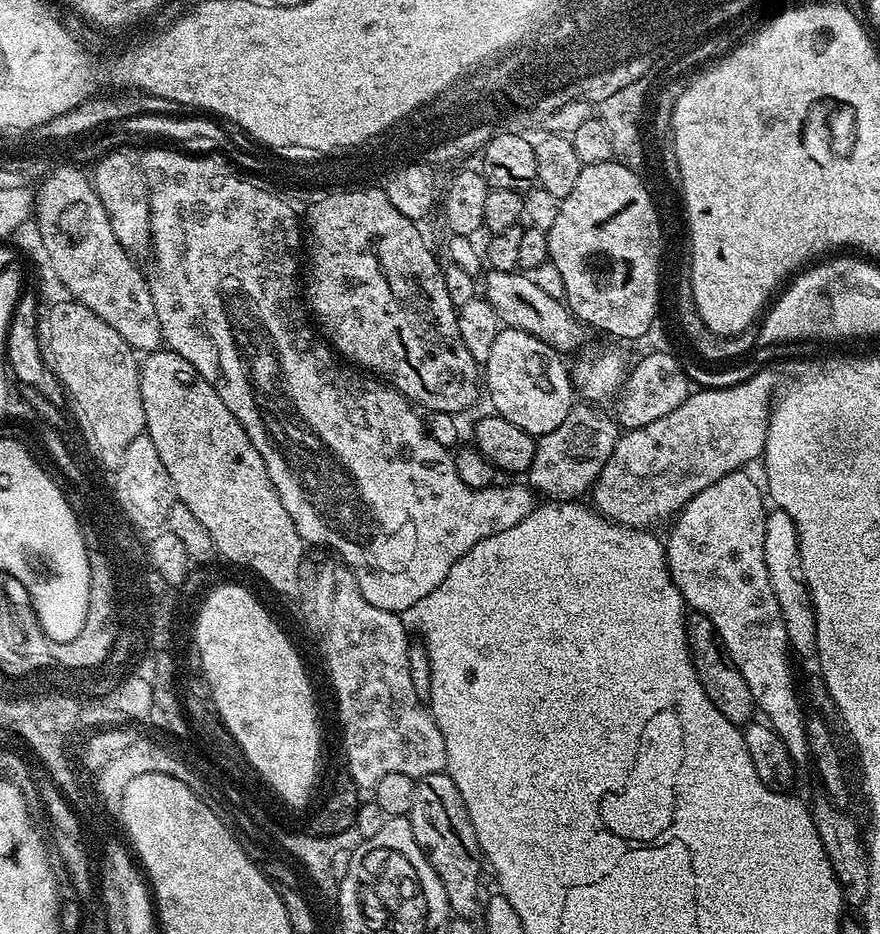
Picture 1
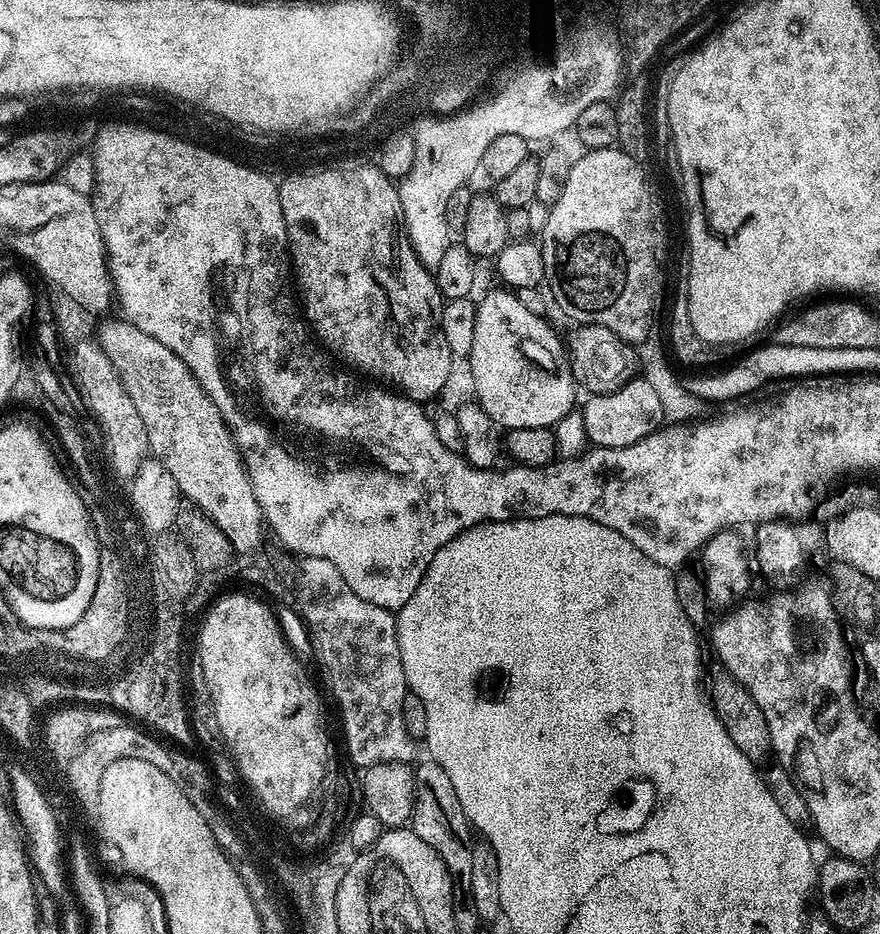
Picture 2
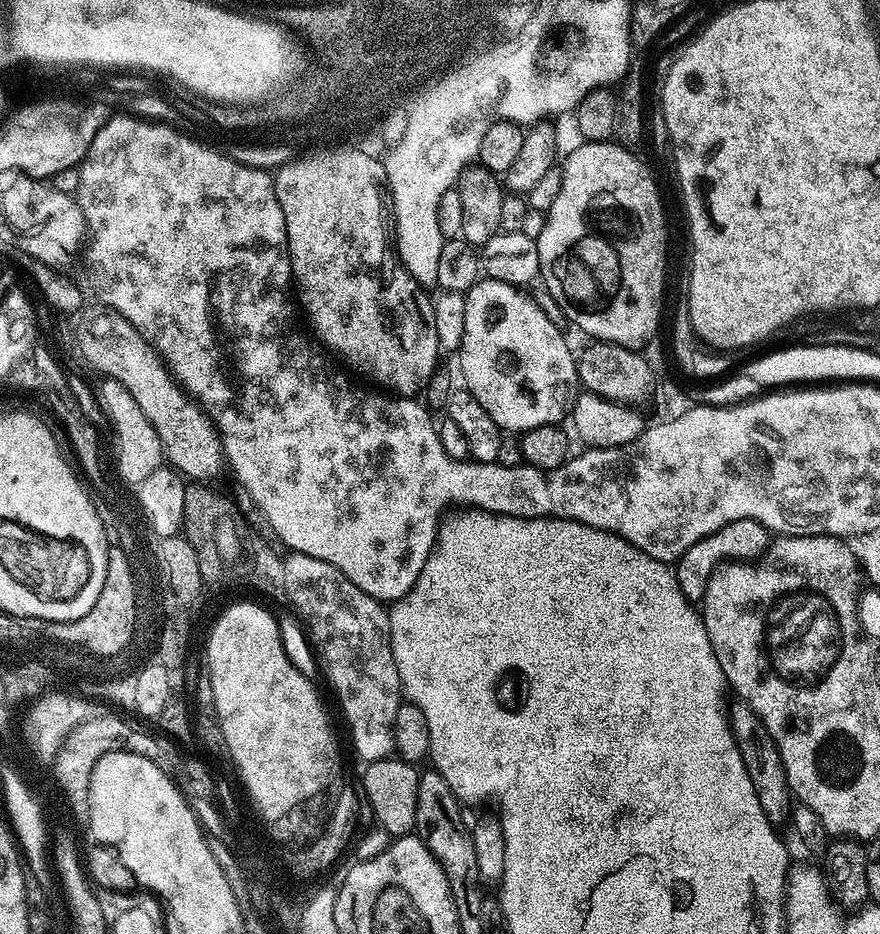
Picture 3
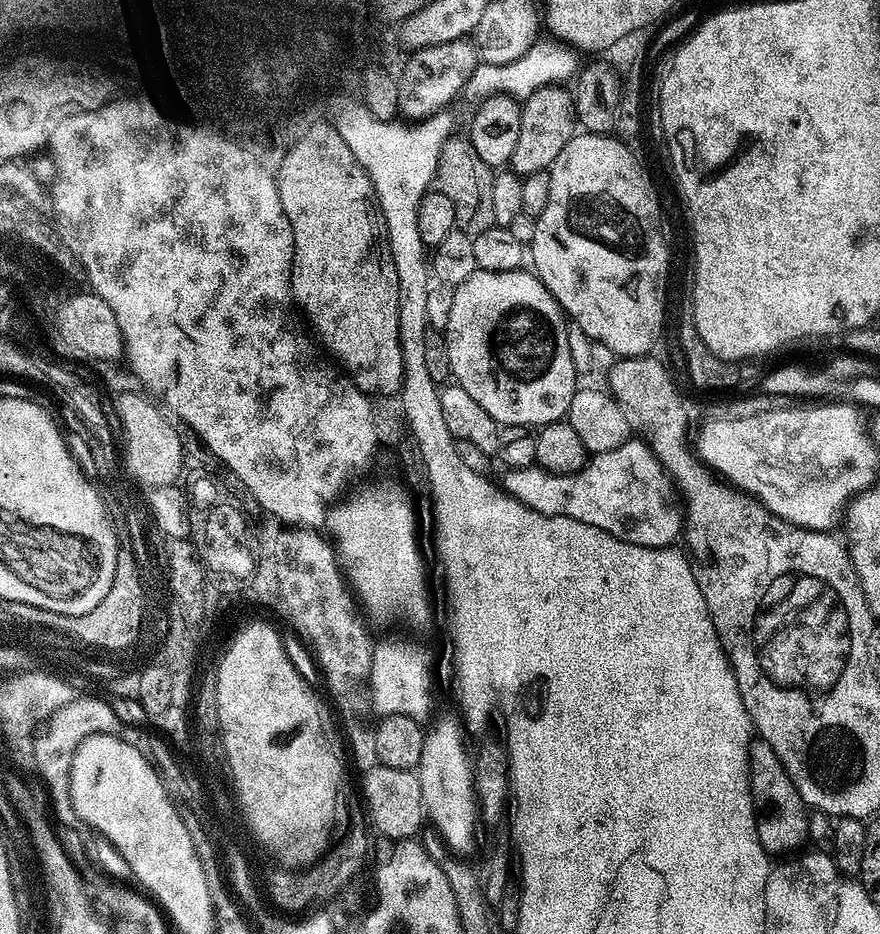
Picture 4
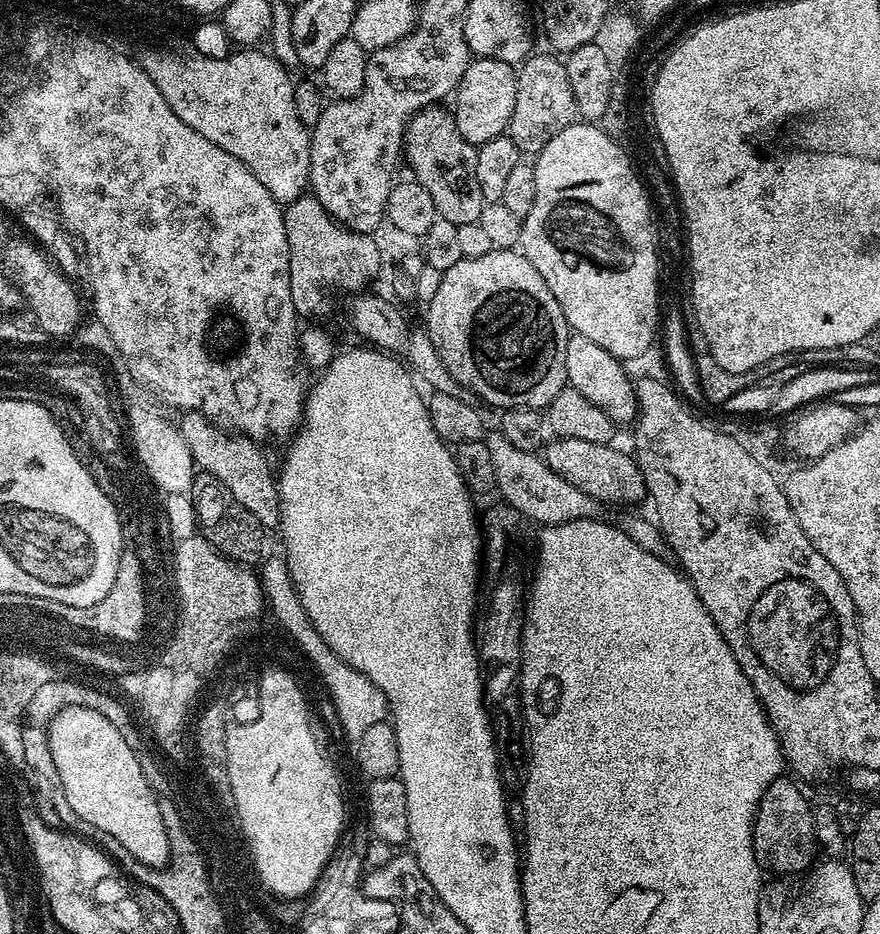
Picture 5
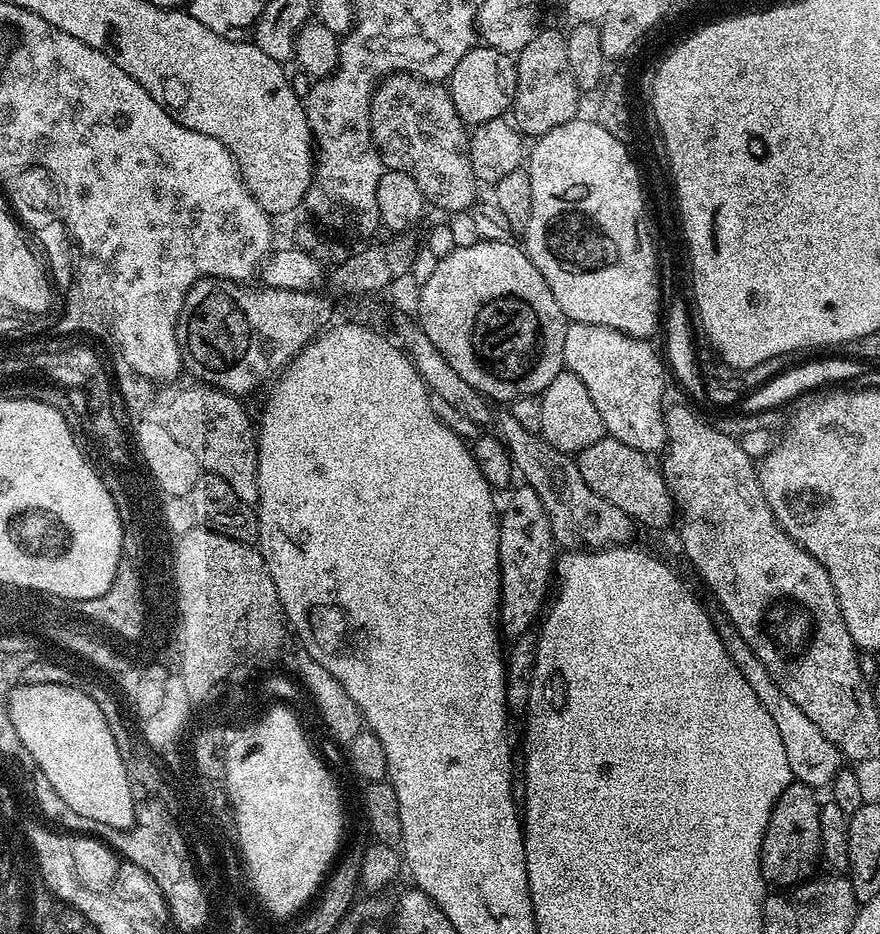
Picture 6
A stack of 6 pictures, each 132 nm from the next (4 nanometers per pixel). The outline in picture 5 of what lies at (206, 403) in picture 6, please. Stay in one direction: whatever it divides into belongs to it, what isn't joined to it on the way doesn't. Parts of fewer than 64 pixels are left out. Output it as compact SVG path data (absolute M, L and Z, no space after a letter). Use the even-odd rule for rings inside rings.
M184 412L181 417L178 424L180 433L190 446L193 463L205 475L218 478L234 498L258 518L265 529L277 529L280 523L279 487L273 469L271 472L259 449L261 447L243 434L226 431L200 412Z

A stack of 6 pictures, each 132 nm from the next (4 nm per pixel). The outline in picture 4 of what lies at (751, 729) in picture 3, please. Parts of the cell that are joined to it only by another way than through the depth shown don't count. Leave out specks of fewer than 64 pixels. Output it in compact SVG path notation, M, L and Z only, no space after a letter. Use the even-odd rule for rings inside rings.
M759 738L753 739L748 747L748 784L752 787L752 803L756 810L756 833L765 852L792 854L803 849L809 843L809 809L798 794L790 774L786 774L786 766L782 766L778 754L774 754L771 746Z

